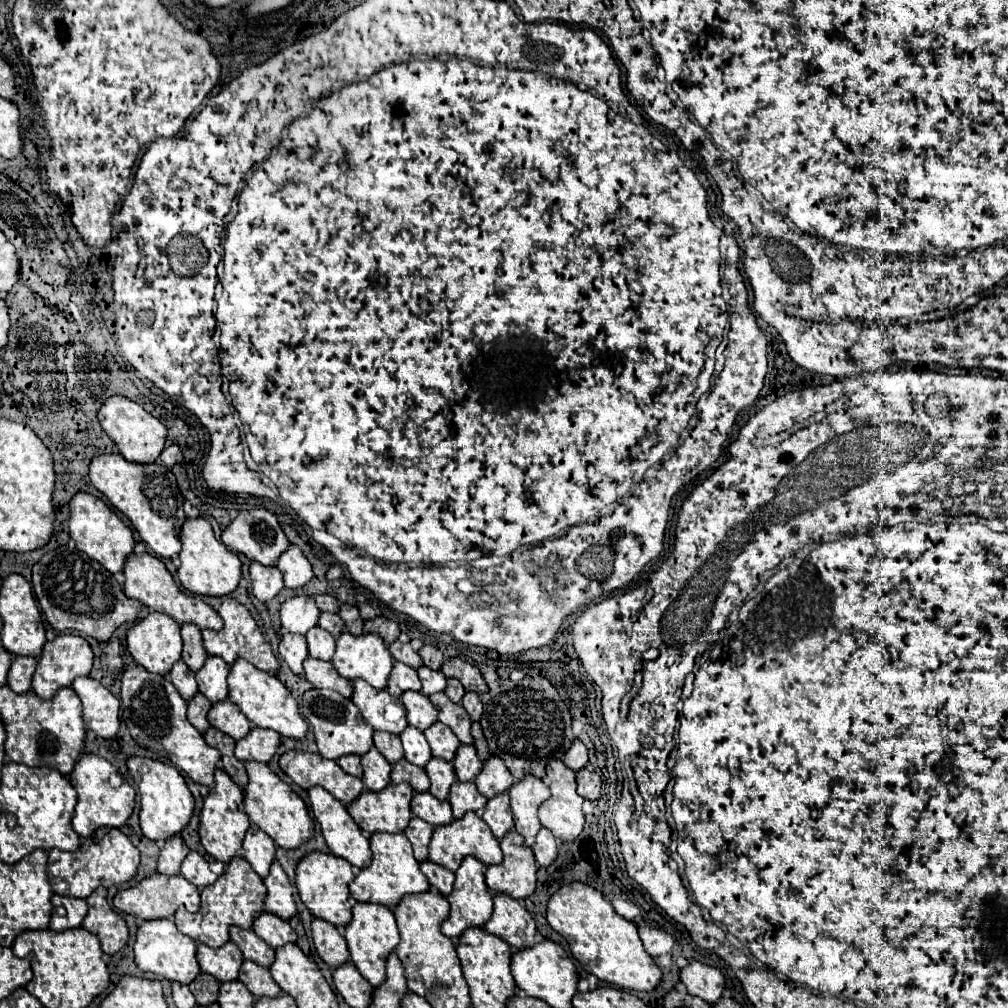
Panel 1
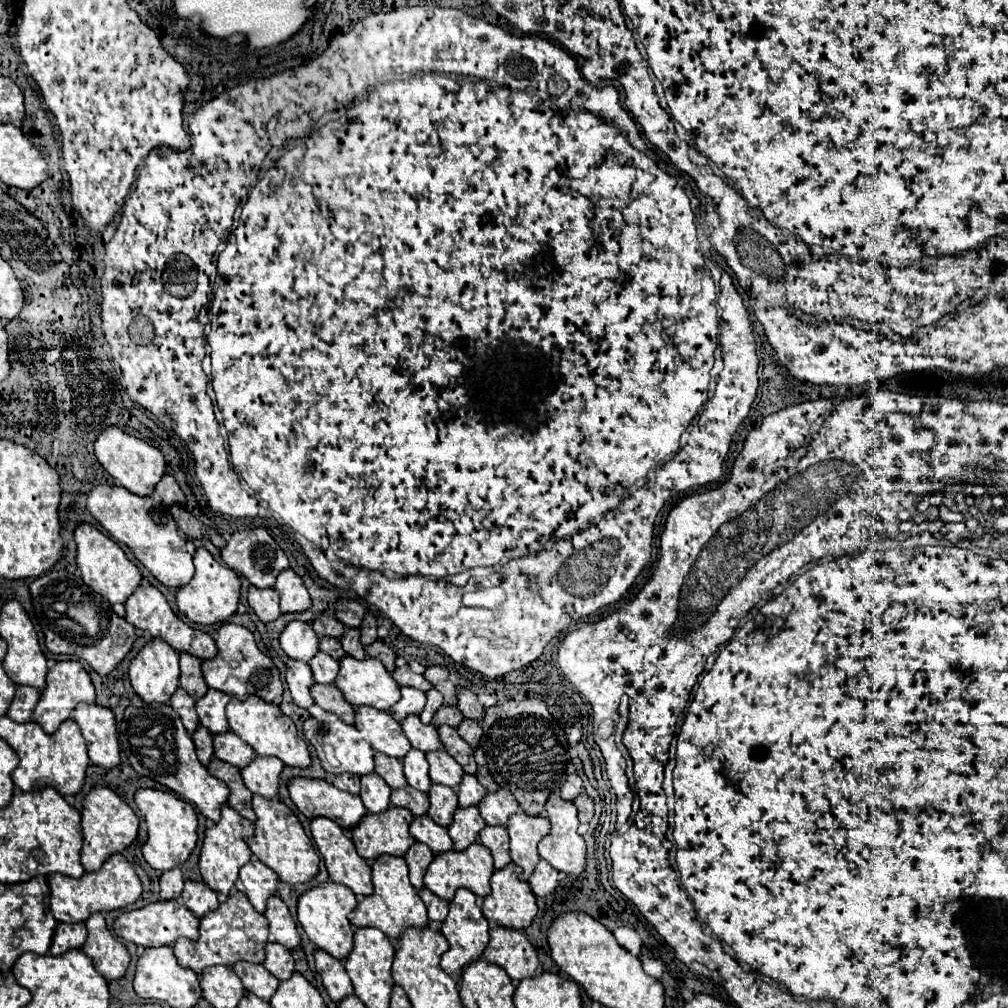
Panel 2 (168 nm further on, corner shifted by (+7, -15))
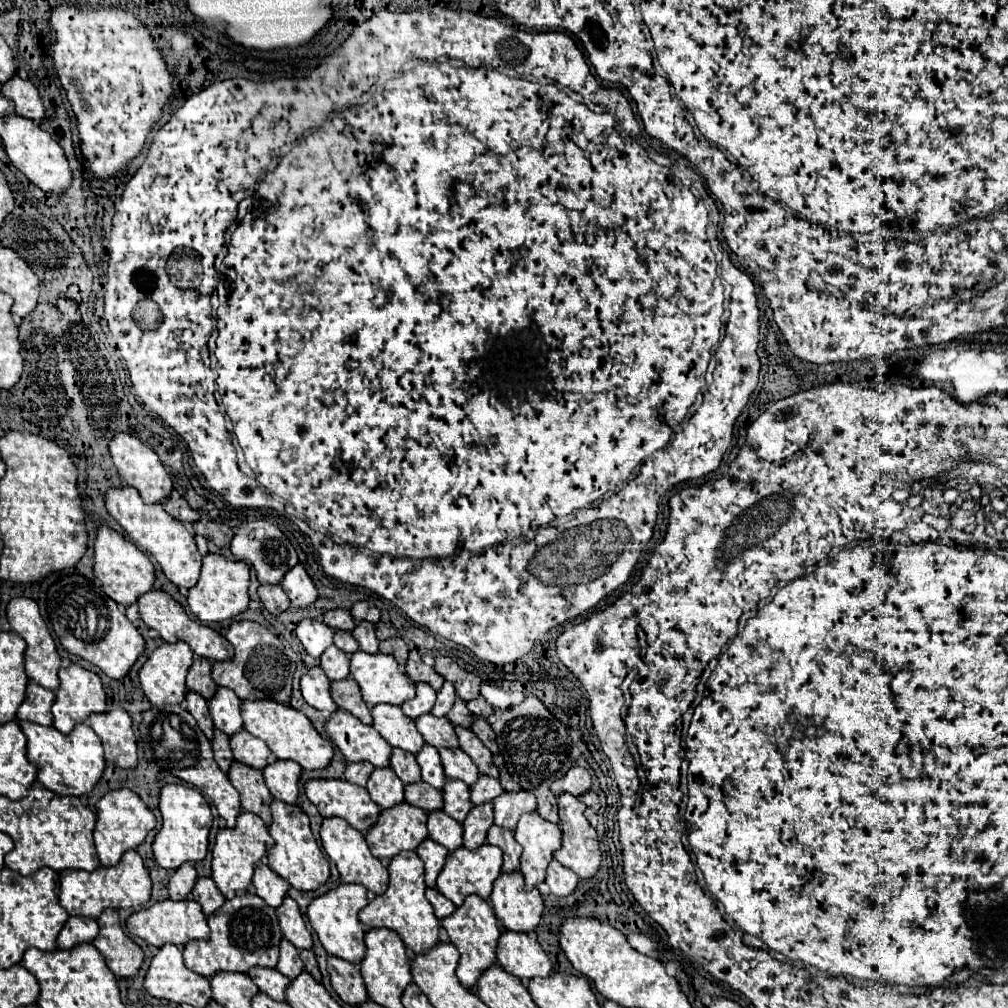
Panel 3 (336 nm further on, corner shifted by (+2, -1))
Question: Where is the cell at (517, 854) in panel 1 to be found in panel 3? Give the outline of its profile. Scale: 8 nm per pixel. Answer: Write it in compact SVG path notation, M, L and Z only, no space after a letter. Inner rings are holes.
M501 873L493 883L491 905L505 929L511 931L533 931L543 913L543 899L537 889L527 889L523 875Z

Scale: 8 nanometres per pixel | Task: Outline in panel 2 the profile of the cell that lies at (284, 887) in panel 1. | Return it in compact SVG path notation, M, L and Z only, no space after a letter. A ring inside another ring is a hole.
M274 895L274 899L268 901L268 911L264 915L270 921L270 939L272 941L288 947L290 951L300 945L300 935L298 935L296 923L280 897Z

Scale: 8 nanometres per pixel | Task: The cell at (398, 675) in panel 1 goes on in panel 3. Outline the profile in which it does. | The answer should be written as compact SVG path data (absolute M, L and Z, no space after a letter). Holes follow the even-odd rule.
M415 683L415 697L405 701L401 705L403 713L411 719L417 719L419 715L423 713L429 713L431 707L435 703L435 689L431 685L421 685L421 683Z

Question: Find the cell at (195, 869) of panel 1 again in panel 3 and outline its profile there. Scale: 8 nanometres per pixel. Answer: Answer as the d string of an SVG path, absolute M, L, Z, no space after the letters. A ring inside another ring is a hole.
M199 877L197 879L197 885L193 887L191 897L203 907L203 913L205 915L215 913L223 905L223 901L225 901L223 893L217 889L215 881L209 879L209 877Z

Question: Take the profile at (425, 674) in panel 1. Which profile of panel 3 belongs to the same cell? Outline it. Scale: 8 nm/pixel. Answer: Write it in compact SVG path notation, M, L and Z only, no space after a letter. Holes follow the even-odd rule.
M445 681L443 683L443 687L437 691L437 701L435 701L435 705L433 705L433 715L435 717L445 717L447 713L449 713L449 709L451 709L451 705L453 705L453 701L455 701L455 689L453 689L453 683L449 683L449 681Z

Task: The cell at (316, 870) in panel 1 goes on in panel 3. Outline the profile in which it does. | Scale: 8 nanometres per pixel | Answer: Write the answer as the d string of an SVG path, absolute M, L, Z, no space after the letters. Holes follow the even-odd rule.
M341 883L335 889L331 889L323 895L317 895L309 903L309 907L307 907L309 923L317 931L319 941L323 943L323 947L329 955L337 955L351 963L359 963L363 959L363 955L365 955L365 943L363 943L365 927L357 919L357 913L361 907L365 907L365 903L367 903L367 889L357 883Z

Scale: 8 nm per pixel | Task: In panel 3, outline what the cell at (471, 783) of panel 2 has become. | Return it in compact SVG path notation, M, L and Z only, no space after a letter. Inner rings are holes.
M479 775L477 783L471 785L471 801L473 801L473 805L481 805L481 803L487 803L487 801L493 801L501 793L503 793L503 787L501 787L497 777Z

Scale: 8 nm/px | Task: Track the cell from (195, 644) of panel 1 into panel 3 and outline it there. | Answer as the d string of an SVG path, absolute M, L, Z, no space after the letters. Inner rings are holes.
M195 655L193 665L189 669L189 675L187 675L187 689L197 691L205 699L209 699L217 689L215 681L211 679L211 665L213 665L211 661L205 661L203 657Z

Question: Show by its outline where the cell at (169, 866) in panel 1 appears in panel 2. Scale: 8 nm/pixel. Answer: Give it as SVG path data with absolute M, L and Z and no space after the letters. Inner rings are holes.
M178 867L172 871L166 871L162 875L162 879L160 879L160 899L162 901L178 899L182 895L182 889L184 889L184 877Z

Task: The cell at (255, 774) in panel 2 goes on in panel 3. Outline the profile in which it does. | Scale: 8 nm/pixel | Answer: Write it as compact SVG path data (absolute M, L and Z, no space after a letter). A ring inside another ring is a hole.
M273 759L263 769L267 789L271 791L271 795L275 799L281 799L285 803L297 803L299 775L301 775L301 765L297 765L295 761L277 761L277 759Z

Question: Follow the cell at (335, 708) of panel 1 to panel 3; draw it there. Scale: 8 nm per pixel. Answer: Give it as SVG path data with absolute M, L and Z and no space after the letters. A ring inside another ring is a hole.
M337 709L331 713L325 721L325 733L349 763L369 761L375 767L389 765L391 745L371 725L357 721L349 711Z

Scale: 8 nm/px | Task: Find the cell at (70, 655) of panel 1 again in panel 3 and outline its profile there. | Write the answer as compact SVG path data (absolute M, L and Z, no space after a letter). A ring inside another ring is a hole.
M79 663L59 669L59 687L51 705L53 727L65 735L75 723L81 723L91 713L99 711L107 711L101 679Z

